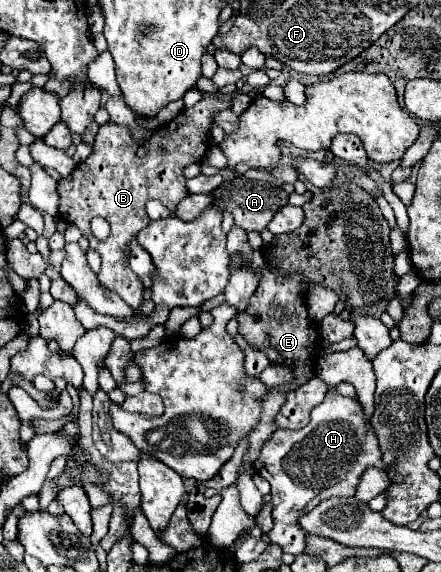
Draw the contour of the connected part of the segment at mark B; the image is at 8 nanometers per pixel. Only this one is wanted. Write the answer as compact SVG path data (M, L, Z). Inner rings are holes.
M205 96L193 108L183 110L169 124L165 124L163 128L155 130L145 142L137 142L131 136L131 130L127 126L121 126L121 124L103 124L99 128L99 132L97 132L97 138L95 138L95 152L85 162L81 162L81 164L75 166L75 170L71 172L71 178L59 180L57 192L59 192L59 214L61 214L61 218L67 220L69 224L75 224L83 232L83 236L89 240L89 248L95 250L101 256L101 270L97 274L101 286L107 288L107 290L111 290L111 292L117 292L133 308L133 314L135 316L143 316L139 312L139 306L143 304L143 282L125 264L125 260L129 256L129 242L139 234L141 228L145 228L149 224L149 216L145 212L145 204L149 200L159 200L163 206L167 206L173 212L177 208L177 204L181 200L185 200L185 196L189 194L189 190L185 186L187 184L187 178L183 176L183 170L185 170L185 166L189 166L193 162L201 162L203 154L209 148L209 134L207 132L209 132L209 128L213 124L213 118L215 118L217 112L221 112L221 110L225 110L229 106L231 104L227 100L221 100L221 98L215 98L215 96ZM141 146L147 150L143 156L137 154ZM159 146L165 146L167 152L165 154L159 154ZM95 216L101 216L101 218L105 218L111 224L111 236L107 240L97 240L91 234L89 222Z

